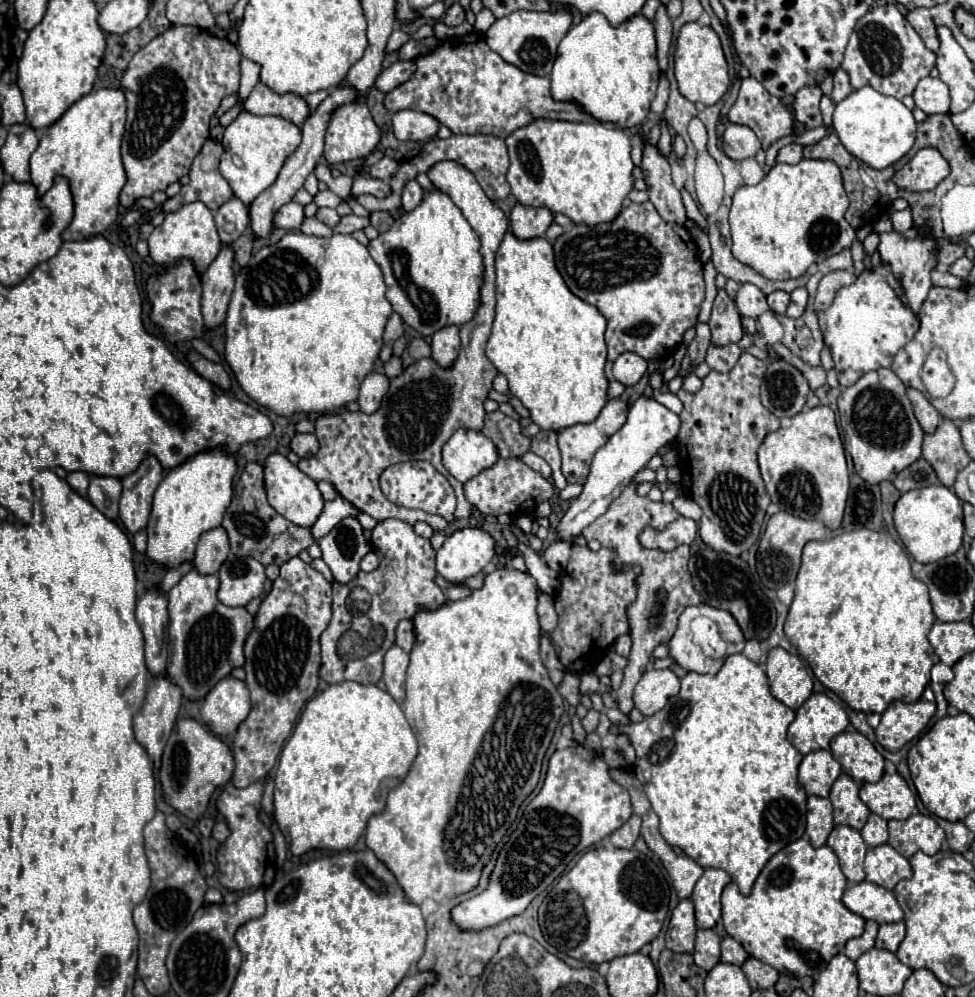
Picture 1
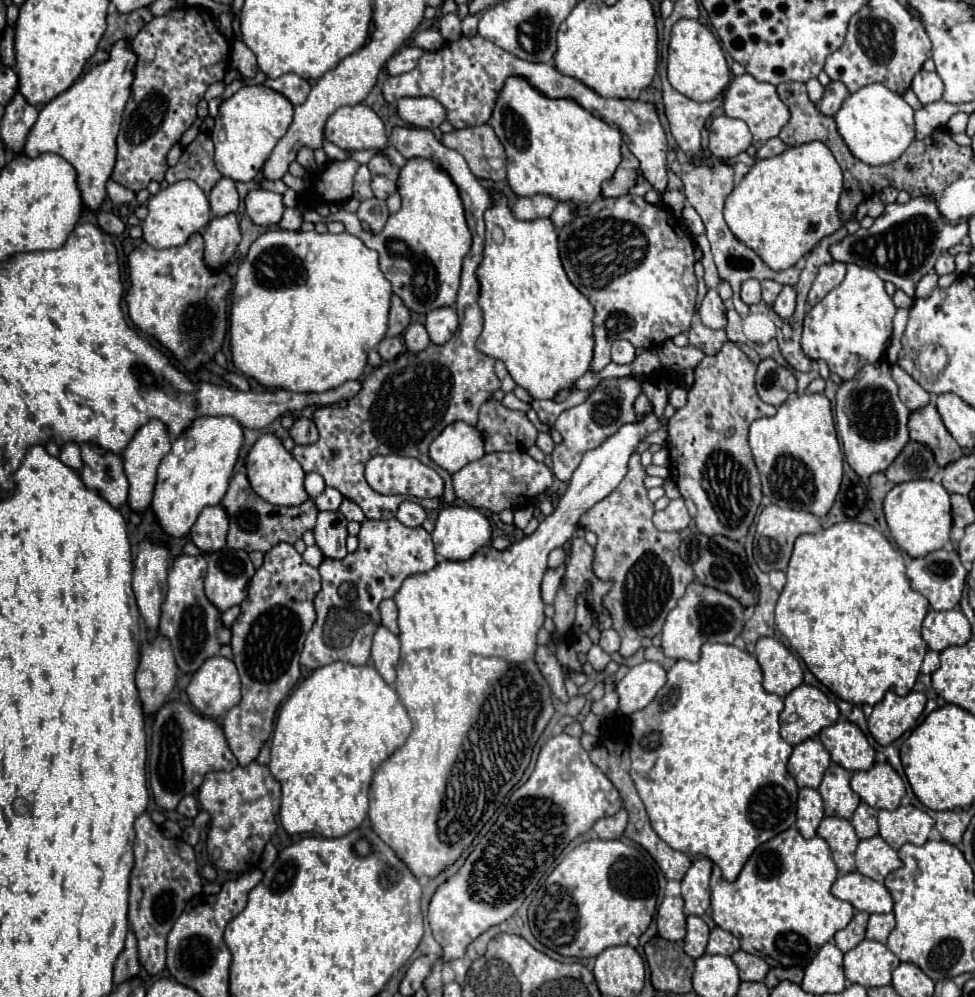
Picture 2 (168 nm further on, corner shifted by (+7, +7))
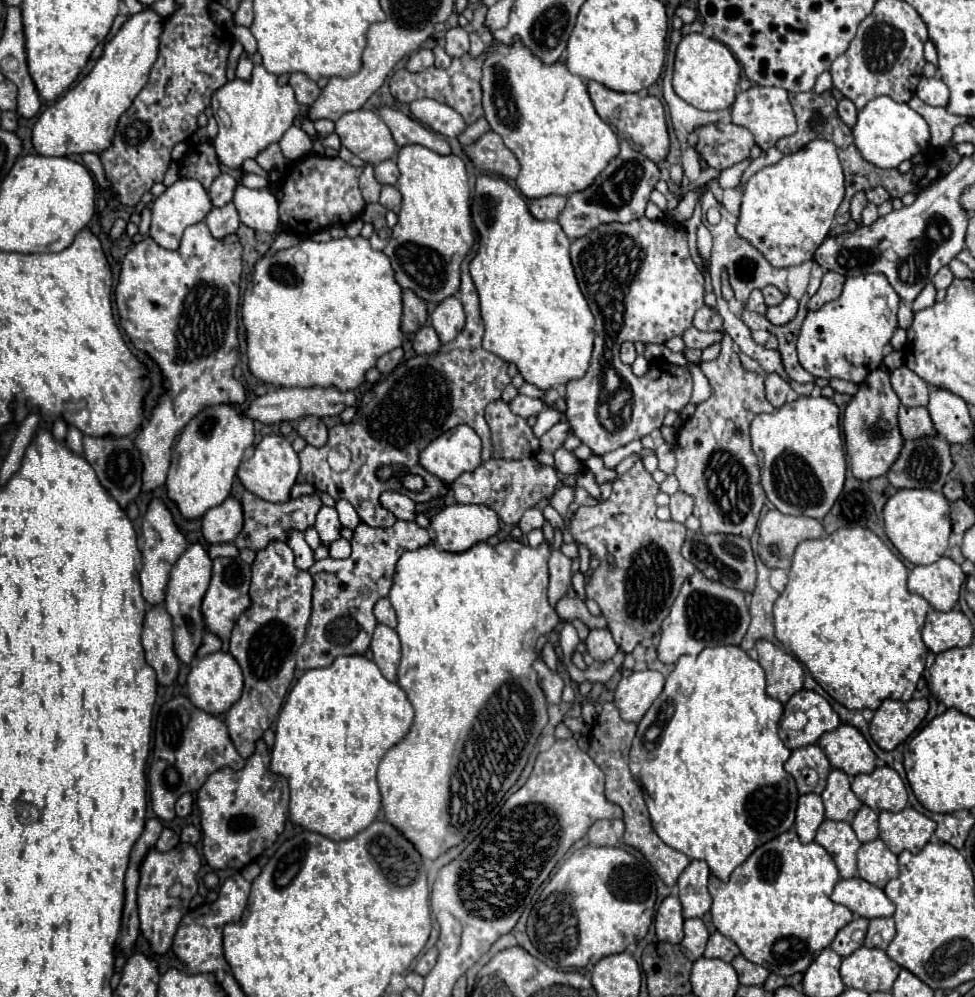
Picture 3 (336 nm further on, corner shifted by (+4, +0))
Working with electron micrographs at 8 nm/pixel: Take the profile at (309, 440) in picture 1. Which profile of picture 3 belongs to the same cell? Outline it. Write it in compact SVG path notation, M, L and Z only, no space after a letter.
M307 416L299 422L297 434L307 440L311 446L325 446L327 444L327 426L317 416Z

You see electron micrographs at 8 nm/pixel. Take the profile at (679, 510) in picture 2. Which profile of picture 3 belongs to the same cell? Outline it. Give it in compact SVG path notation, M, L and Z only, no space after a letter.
M677 490L673 496L671 496L671 502L669 502L669 508L671 508L671 520L675 522L683 522L693 514L693 508L695 508L695 499L691 496L687 496L685 492Z

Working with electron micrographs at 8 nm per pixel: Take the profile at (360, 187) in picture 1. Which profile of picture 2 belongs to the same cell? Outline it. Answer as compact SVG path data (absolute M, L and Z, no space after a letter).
M372 175L372 191L376 199L386 199L396 191L396 183L386 175Z

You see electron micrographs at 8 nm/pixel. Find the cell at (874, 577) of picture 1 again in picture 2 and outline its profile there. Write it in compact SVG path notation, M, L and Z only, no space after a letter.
M842 521L842 523L836 523L820 533L814 533L814 535L800 535L794 543L794 553L790 557L790 563L788 563L788 571L786 571L786 585L780 593L780 599L778 599L778 605L776 605L776 629L790 641L792 649L798 653L800 658L808 665L808 669L814 673L814 677L824 683L834 695L838 695L840 699L848 701L848 703L854 703L854 705L876 705L878 701L882 701L884 693L886 691L894 691L898 695L908 695L916 683L916 677L920 673L920 667L922 667L922 659L928 651L928 645L926 641L922 639L920 635L920 627L922 627L922 621L928 613L928 599L914 591L910 587L910 581L906 577L906 565L904 565L904 557L900 553L900 549L896 549L880 531L876 531L874 527L870 525L864 525L864 523L858 523L858 521Z

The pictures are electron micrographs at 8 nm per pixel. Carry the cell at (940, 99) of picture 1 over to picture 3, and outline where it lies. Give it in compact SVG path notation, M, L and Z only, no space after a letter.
M921 78L917 86L917 96L931 106L947 106L949 88L939 78Z

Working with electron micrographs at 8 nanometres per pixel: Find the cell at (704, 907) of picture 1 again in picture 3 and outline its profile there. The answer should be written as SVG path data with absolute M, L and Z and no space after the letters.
M691 860L677 880L679 900L685 918L703 918L711 908L711 894L707 890L709 866L703 860Z

